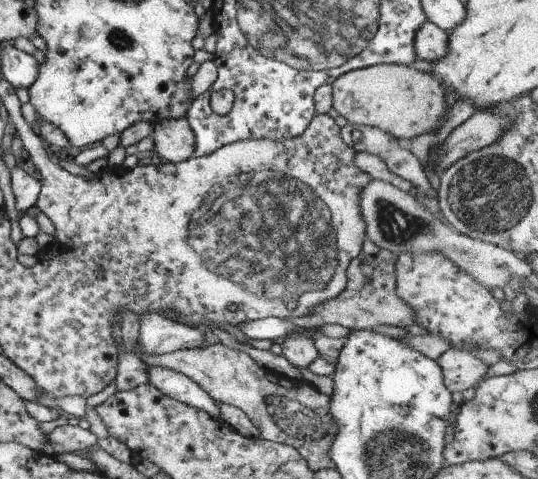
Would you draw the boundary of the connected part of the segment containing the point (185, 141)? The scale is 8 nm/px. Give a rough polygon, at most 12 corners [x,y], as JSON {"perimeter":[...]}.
{"perimeter":[[186,117],[161,120],[152,132],[157,160],[192,157],[196,141]]}

